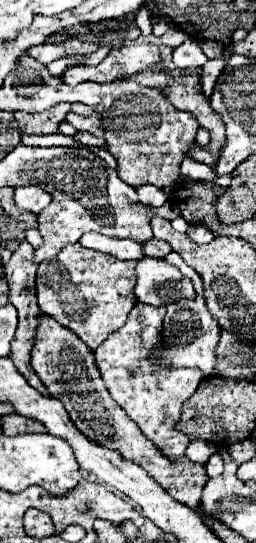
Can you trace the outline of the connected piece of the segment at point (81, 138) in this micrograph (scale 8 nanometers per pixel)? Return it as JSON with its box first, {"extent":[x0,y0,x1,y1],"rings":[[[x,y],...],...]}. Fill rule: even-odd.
{"extent":[74,131,105,149],"rings":[[[78,131],[74,138],[83,145],[105,149],[105,139],[103,139],[103,137],[93,137],[93,135],[89,135],[88,132]]]}

